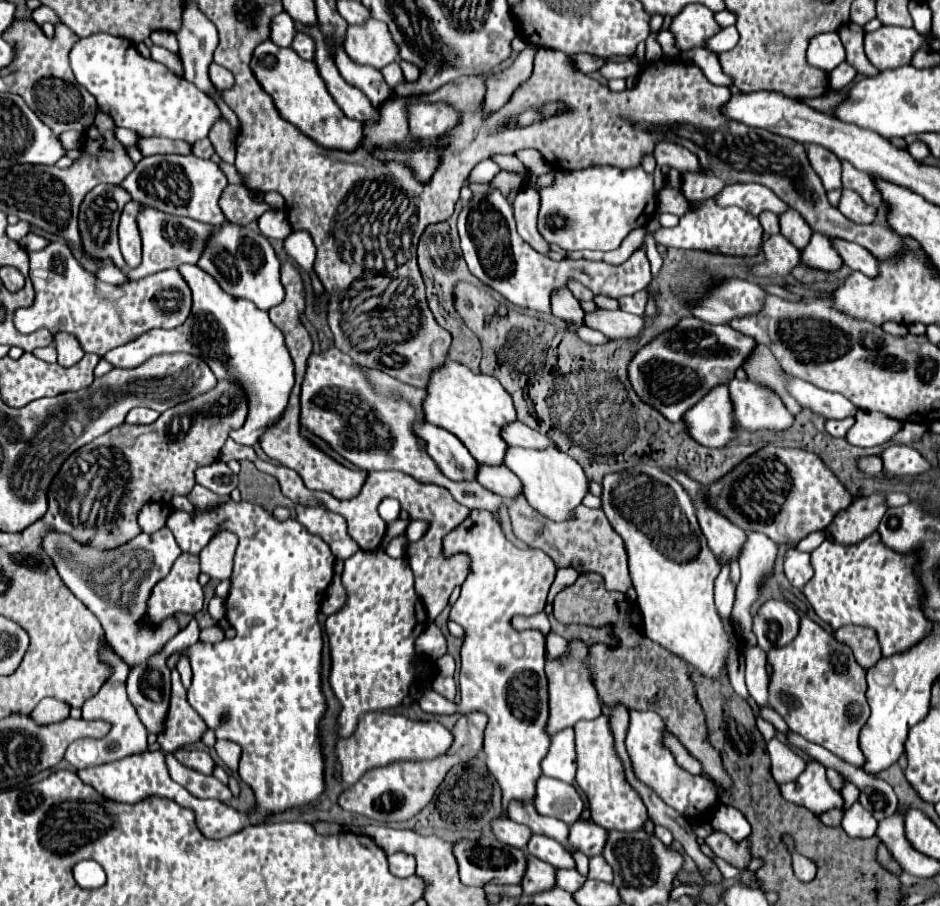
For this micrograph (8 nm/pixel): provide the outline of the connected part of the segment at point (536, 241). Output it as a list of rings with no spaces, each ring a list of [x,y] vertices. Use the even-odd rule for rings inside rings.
[[[531,187],[521,189],[513,201],[513,211],[515,211],[515,221],[517,221],[517,231],[519,235],[533,245],[533,249],[547,253],[549,245],[537,231],[537,213],[539,213],[539,193]]]

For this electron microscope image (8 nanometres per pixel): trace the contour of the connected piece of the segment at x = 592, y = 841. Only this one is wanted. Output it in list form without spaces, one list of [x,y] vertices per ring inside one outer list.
[[[591,821],[573,823],[569,829],[569,841],[573,841],[573,845],[577,845],[577,849],[581,849],[587,857],[599,855],[607,843],[607,837],[609,831]]]

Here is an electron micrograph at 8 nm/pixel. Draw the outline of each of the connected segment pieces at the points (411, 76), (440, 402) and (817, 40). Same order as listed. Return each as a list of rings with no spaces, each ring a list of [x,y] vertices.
[[[399,61],[399,65],[401,65],[403,75],[405,75],[405,79],[407,79],[409,83],[415,82],[421,75],[421,69],[415,67],[415,65],[411,65],[409,61]]]
[[[447,361],[437,373],[433,375],[429,387],[427,387],[427,399],[423,405],[425,419],[441,429],[447,429],[453,433],[469,453],[477,459],[479,465],[503,465],[507,443],[501,437],[501,431],[505,425],[511,425],[517,421],[517,413],[511,401],[511,395],[503,389],[503,385],[483,373],[473,373],[469,367]]]
[[[837,31],[821,33],[813,37],[806,52],[806,60],[809,65],[823,69],[830,73],[835,67],[844,61],[840,58],[840,37]]]

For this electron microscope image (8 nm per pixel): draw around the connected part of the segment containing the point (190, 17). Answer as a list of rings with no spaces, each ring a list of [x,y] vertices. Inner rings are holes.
[[[185,5],[183,27],[175,33],[179,41],[179,55],[185,67],[185,79],[209,97],[223,99],[223,93],[215,89],[209,79],[209,65],[213,63],[213,51],[217,47],[215,25],[199,13],[195,5]]]

